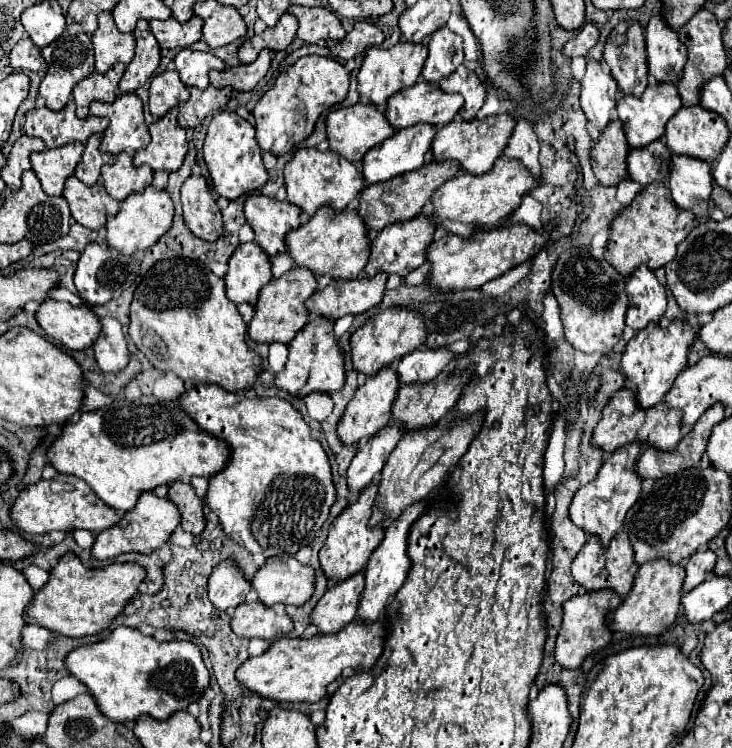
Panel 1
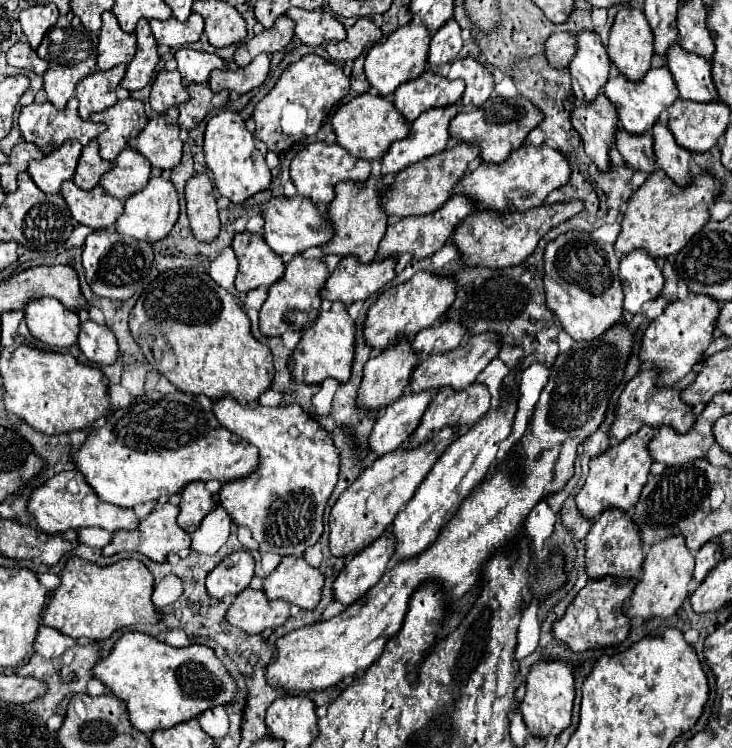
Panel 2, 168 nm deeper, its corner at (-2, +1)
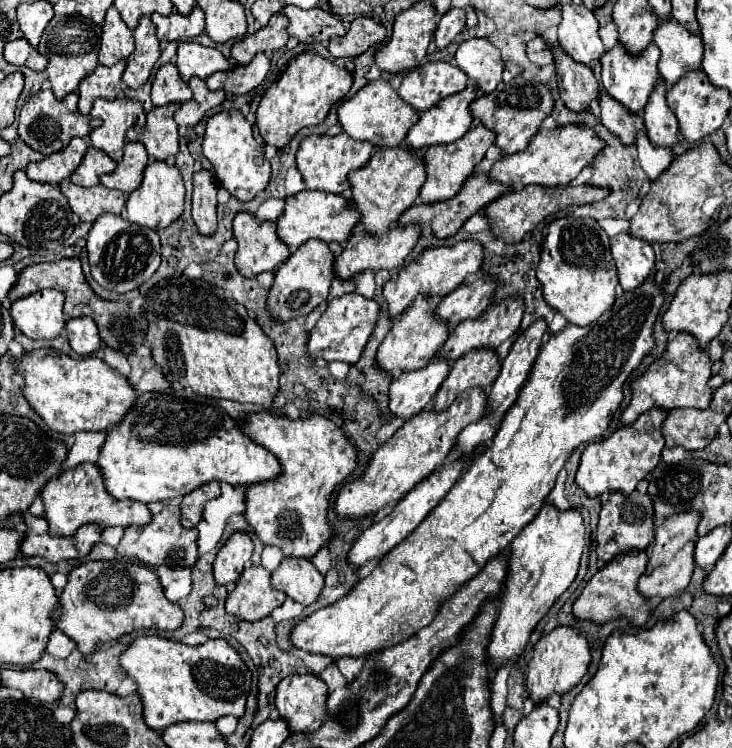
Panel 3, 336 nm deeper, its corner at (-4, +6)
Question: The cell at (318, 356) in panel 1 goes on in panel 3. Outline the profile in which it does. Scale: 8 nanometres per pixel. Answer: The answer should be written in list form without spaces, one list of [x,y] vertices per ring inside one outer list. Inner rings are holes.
[[[348,293],[348,295],[332,299],[328,303],[326,311],[322,313],[322,317],[318,319],[318,323],[314,325],[314,329],[310,331],[308,353],[312,357],[324,359],[328,363],[344,361],[344,363],[354,365],[360,359],[362,349],[368,343],[368,339],[376,327],[378,311],[380,311],[380,305],[374,299],[366,299],[358,293]]]

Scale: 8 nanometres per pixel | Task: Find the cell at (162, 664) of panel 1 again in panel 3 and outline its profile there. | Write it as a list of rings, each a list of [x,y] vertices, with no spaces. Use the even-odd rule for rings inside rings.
[[[142,635],[122,653],[120,665],[136,681],[144,701],[144,721],[154,731],[182,721],[216,721],[222,715],[240,719],[244,715],[252,675],[238,651],[224,639],[190,647],[172,639]]]

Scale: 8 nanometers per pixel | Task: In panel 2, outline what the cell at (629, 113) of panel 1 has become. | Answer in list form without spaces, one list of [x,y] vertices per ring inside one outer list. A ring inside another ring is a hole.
[[[666,66],[650,68],[650,72],[636,84],[628,82],[622,74],[612,76],[610,82],[606,82],[606,86],[604,86],[604,94],[614,104],[622,128],[630,134],[644,134],[644,132],[652,130],[654,124],[658,122],[660,114],[678,100],[678,88],[676,88],[674,78]]]

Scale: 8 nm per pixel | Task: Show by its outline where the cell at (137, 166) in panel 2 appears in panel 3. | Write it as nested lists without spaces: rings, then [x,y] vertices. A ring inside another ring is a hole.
[[[126,143],[124,157],[116,165],[116,169],[104,177],[100,177],[100,183],[108,189],[118,189],[126,195],[136,191],[142,183],[142,173],[148,163],[148,153],[142,143]]]

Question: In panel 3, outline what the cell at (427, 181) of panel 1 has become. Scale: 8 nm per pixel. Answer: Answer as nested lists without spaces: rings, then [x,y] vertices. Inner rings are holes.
[[[484,125],[472,127],[462,139],[448,143],[448,145],[436,145],[428,147],[424,153],[424,163],[426,163],[426,181],[420,189],[420,197],[424,203],[436,203],[436,201],[448,201],[452,199],[464,181],[474,173],[474,167],[484,159],[486,149],[494,143],[496,133],[486,129]]]

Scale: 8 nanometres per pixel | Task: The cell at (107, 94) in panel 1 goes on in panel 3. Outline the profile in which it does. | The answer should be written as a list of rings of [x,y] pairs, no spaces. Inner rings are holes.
[[[118,61],[112,67],[102,67],[98,65],[92,75],[88,75],[84,81],[80,81],[78,87],[78,111],[80,113],[90,113],[92,103],[102,97],[102,99],[116,99],[116,95],[122,89],[122,73],[126,69],[126,61]]]

